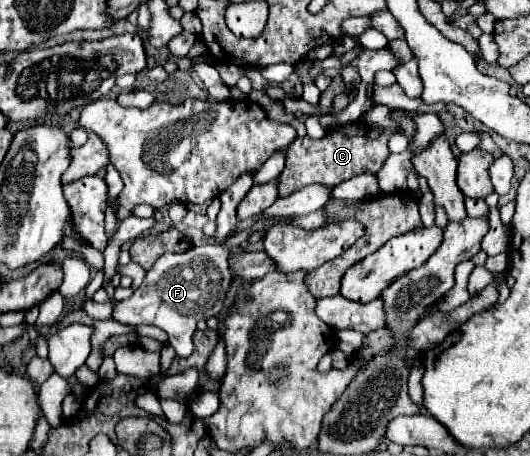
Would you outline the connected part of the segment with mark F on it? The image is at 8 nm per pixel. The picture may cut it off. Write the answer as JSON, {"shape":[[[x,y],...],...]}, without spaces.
{"shape":[[[217,244],[191,246],[181,254],[163,254],[147,272],[145,282],[123,302],[113,302],[113,320],[121,324],[153,324],[169,334],[169,344],[179,358],[189,358],[193,350],[193,334],[201,318],[217,316],[225,308],[225,294],[233,274],[227,262],[229,250]]]}

